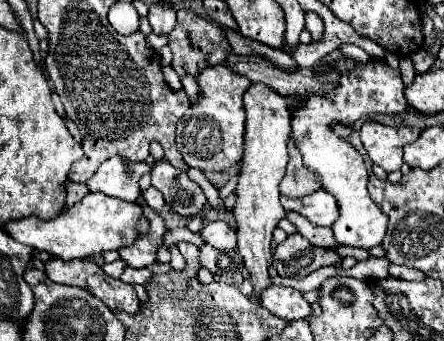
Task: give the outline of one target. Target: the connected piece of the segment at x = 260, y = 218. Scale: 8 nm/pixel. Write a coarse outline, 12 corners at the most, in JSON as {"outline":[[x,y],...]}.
{"outline":[[266,84],[244,94],[238,252],[252,300],[270,286],[284,218],[290,110]]}

